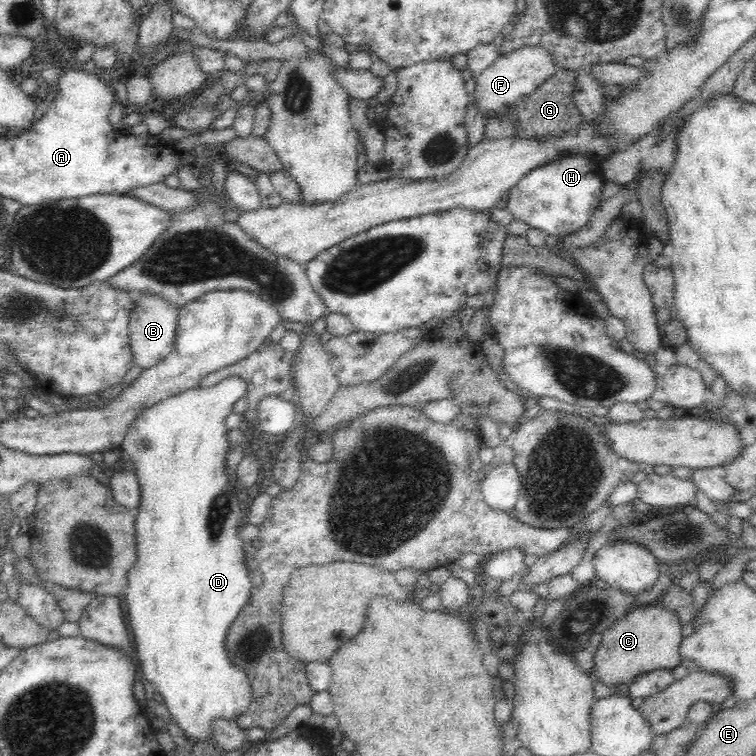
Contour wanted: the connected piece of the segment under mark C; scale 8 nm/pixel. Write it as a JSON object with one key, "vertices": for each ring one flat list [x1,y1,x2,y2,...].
{"vertices":[[658,602,634,607,628,614,619,618,602,632,601,644,594,649,594,672,589,674,590,679,604,683,613,689,619,684,626,684,628,687,639,676,659,669,670,669,681,664,679,644,683,639,682,626,679,616,669,608,664,608]]}

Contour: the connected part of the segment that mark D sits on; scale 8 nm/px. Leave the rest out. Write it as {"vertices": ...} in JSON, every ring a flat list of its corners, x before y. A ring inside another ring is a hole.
{"vertices":[[229,376,214,386,194,386,189,391,168,396,145,408,128,427,120,444,134,463,140,483,140,506,134,522,136,564,129,570,127,587,121,597,128,606,144,677,162,696,174,723,194,745,198,740,211,742,211,727,216,720,235,720,245,714,253,701,248,675,229,660,224,647,230,624,250,598,251,580,244,563,244,541,238,536,239,487,234,474,230,475,225,467,231,449,225,418,246,391,247,382,243,378]]}

